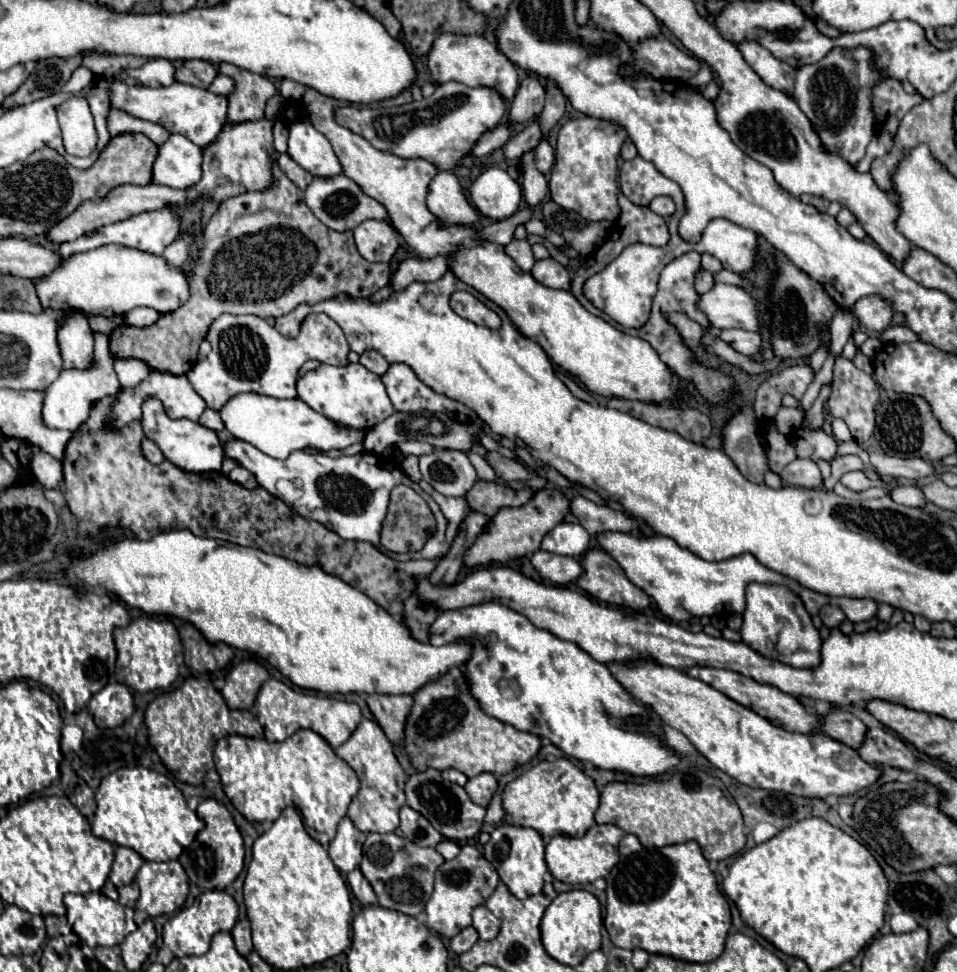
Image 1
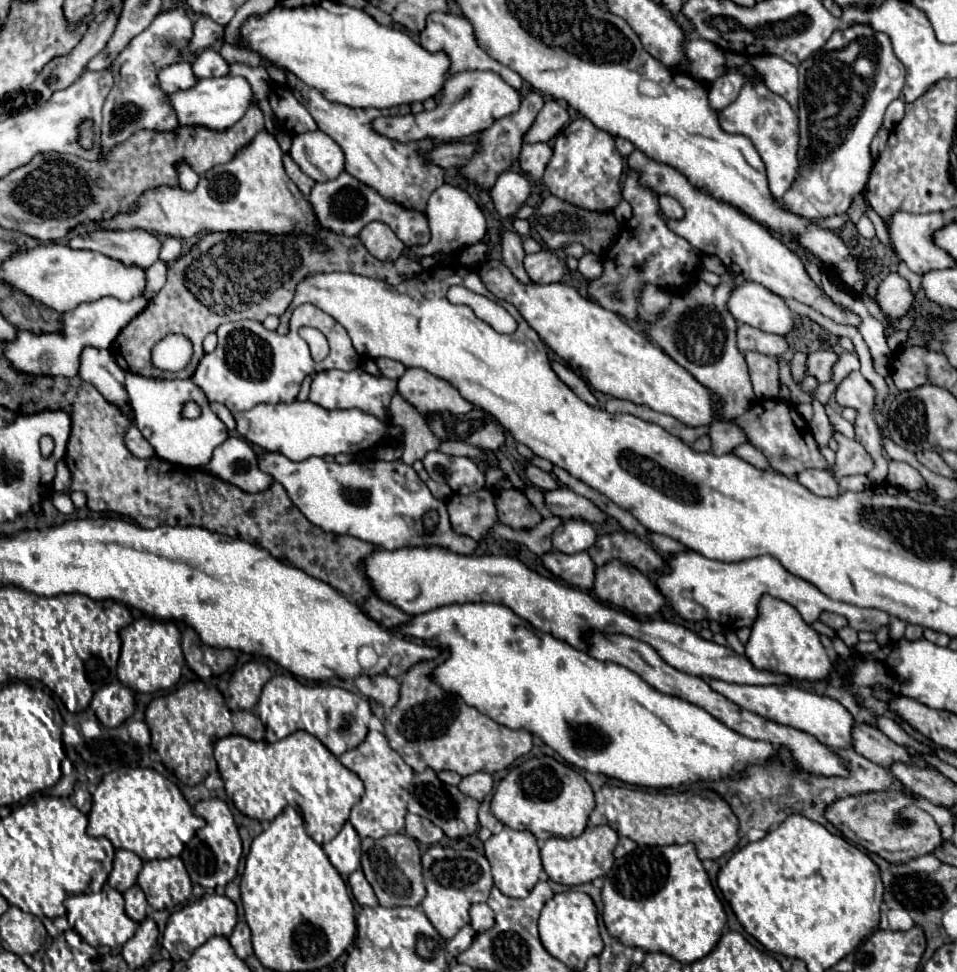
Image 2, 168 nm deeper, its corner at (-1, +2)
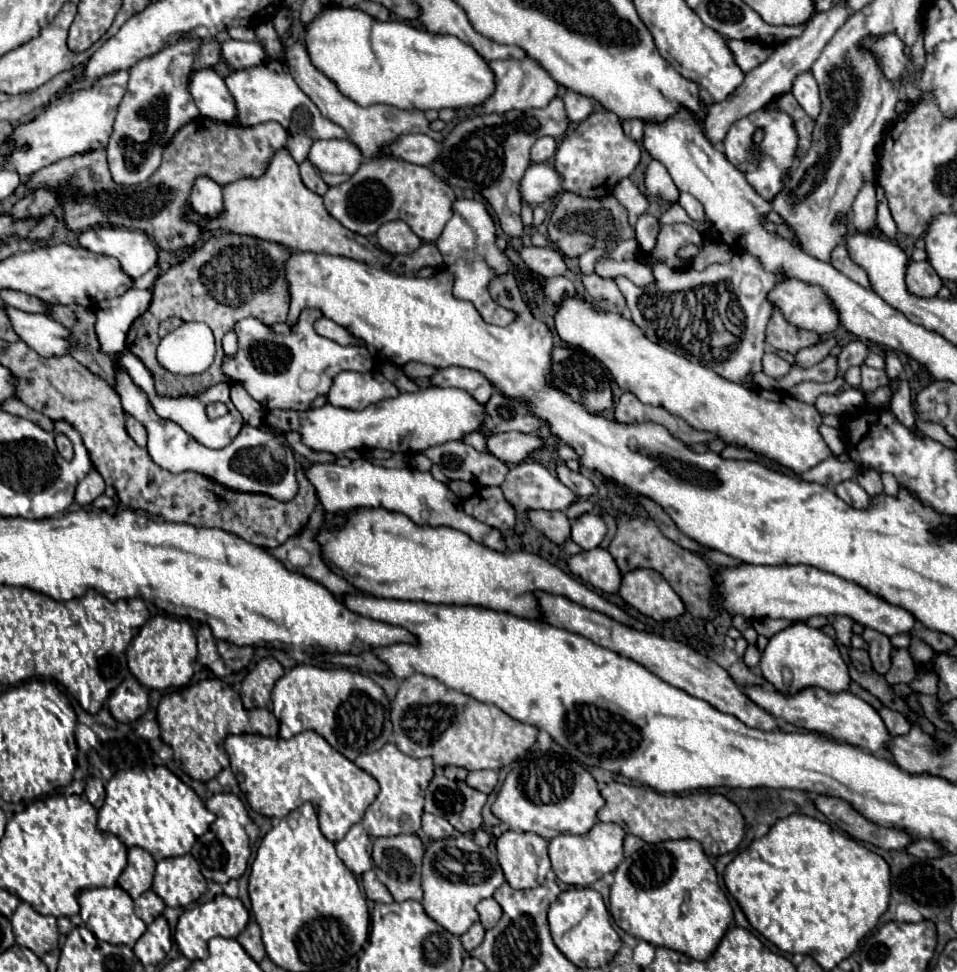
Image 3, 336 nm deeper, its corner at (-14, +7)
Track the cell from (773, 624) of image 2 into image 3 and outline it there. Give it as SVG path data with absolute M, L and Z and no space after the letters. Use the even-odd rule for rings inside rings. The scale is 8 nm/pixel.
M800 621L792 623L790 627L770 637L760 657L760 669L764 679L770 681L778 691L784 691L784 679L782 679L784 669L790 669L792 673L790 691L800 691L804 687L822 687L830 693L840 693L840 691L848 691L848 685L850 685L848 665L842 659L840 649L836 647L836 641L830 639L822 629L808 627L806 623L800 623Z

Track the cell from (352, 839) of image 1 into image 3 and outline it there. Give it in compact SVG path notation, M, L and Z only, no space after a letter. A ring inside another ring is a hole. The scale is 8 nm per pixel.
M356 823L342 841L336 843L338 857L344 861L344 865L356 873L362 875L368 869L372 869L372 839L366 835L364 827Z

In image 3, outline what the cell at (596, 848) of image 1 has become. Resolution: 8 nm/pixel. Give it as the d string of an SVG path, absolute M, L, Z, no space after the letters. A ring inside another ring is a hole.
M598 821L588 833L584 835L558 835L550 841L550 861L556 877L568 885L592 885L602 875L612 873L620 861L624 859L624 829L616 823L602 823Z

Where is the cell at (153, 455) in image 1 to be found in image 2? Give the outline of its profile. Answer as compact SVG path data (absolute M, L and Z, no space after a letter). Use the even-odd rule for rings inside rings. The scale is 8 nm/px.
M131 424L125 432L125 446L137 458L153 458L155 456L153 446L143 438L143 434L139 432L139 428L135 424Z

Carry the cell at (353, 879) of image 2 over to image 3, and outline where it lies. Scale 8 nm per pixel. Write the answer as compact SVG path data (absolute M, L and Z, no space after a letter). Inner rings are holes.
M372 869L362 875L362 885L364 885L364 891L366 891L368 899L380 901L380 903L392 903L394 901L390 891L378 881L378 877L376 877L376 873Z

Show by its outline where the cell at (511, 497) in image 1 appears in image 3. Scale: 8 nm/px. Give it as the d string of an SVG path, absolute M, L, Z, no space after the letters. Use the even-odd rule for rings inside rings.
M530 509L526 513L532 527L544 533L552 543L562 545L570 537L570 523L562 511L544 511L544 509Z

